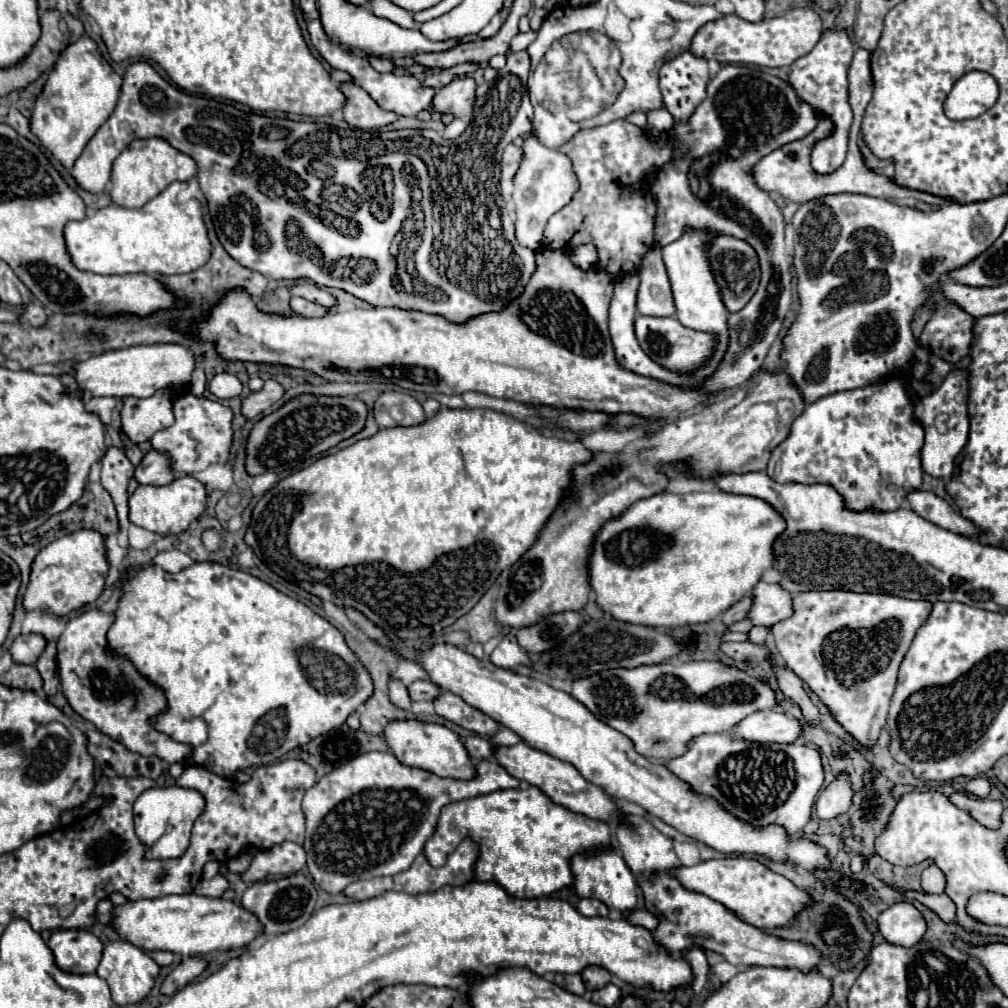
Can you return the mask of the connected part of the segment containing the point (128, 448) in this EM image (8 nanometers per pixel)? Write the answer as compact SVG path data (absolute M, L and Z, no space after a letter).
M126 439L122 445L124 445L126 457L132 461L132 465L138 465L138 463L142 461L142 451L138 449L138 445L136 445L136 443L132 443L132 441L128 441L128 439Z

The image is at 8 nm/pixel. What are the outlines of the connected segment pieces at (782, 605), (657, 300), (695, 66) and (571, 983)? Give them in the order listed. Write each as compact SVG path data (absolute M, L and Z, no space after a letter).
M760 581L752 591L752 597L754 605L748 617L754 625L772 627L774 623L784 621L792 615L792 595L780 585Z
M654 245L638 269L640 289L638 289L638 313L654 317L672 317L676 313L670 281L662 261L660 245Z
M692 51L680 53L680 57L674 57L672 61L666 61L660 69L660 91L665 107L670 113L674 113L676 119L686 119L692 109L706 97L706 83L708 83L708 61L702 57L696 57Z
M558 973L554 977L554 983L560 985L562 989L570 991L570 993L576 993L576 995L584 995L584 991L586 991L580 975L562 975L562 973Z

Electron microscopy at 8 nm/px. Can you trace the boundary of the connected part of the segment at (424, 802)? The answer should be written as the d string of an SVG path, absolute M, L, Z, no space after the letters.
M364 753L354 757L340 769L326 773L312 789L304 793L302 809L306 817L306 841L304 851L308 855L308 871L314 883L330 895L338 895L344 891L348 883L360 879L372 879L378 875L396 875L412 865L418 853L422 853L424 843L432 837L438 825L440 809L448 803L456 803L462 799L502 791L502 789L516 789L518 779L508 775L494 757L488 761L476 763L476 777L472 781L460 781L450 777L436 777L424 769L406 767L396 761L392 753Z

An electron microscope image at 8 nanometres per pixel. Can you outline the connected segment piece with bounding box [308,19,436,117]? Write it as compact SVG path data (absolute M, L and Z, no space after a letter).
M314 19L314 21L308 23L308 33L310 33L310 41L312 41L312 45L316 47L316 51L320 53L320 57L322 57L332 69L346 71L346 73L354 79L354 83L358 83L382 109L392 111L392 113L396 113L396 115L406 115L406 117L416 117L418 111L430 109L432 97L434 97L436 91L434 91L432 87L422 85L422 81L418 81L414 75L398 75L398 73L386 73L386 75L382 75L382 73L374 71L372 65L370 65L364 57L346 51L346 49L340 47L338 43L332 43L332 41L326 37L320 19Z

